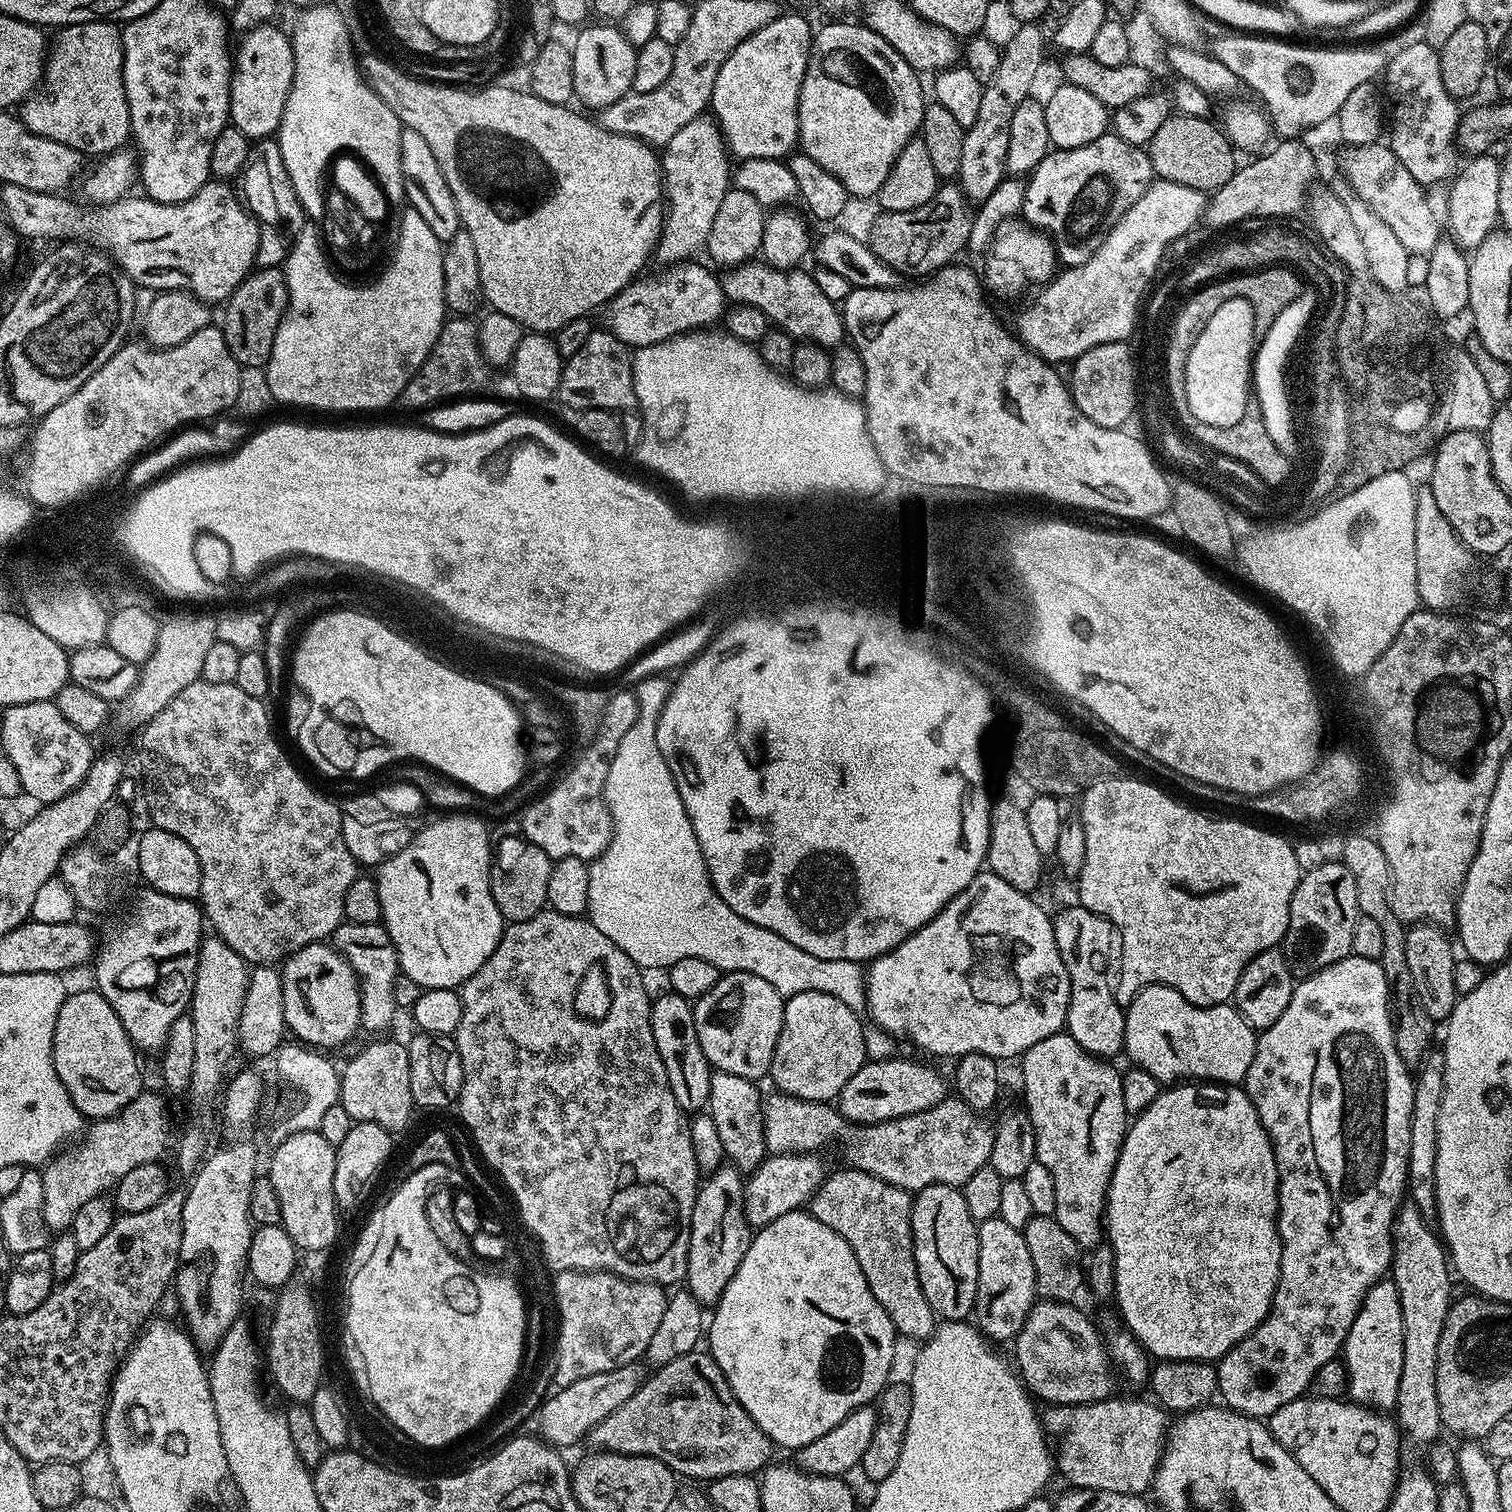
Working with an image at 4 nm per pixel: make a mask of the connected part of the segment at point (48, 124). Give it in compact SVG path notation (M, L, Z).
M91 20L81 24L63 25L53 40L51 37L44 62L44 79L18 108L19 118L28 129L42 138L62 142L62 146L70 146L88 158L98 158L121 149L129 141L132 127L122 82L124 51L120 30L121 25L111 20Z

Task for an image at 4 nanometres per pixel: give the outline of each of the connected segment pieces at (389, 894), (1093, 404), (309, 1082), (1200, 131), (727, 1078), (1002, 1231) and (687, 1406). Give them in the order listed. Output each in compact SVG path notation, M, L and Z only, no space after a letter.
M444 814L441 815L444 816L441 820L436 820L433 824L425 823L423 827L417 831L416 835L412 837L412 841L410 841L401 852L385 860L374 872L374 879L378 886L379 901L382 902L382 914L380 918L384 929L390 934L390 938L392 939L399 971L409 975L410 978L414 978L414 981L416 981L418 986L422 989L459 989L476 973L478 966L482 966L482 962L486 962L486 958L490 958L490 954L494 954L494 950L498 946L498 942L502 938L506 927L504 916L498 910L498 906L494 902L494 894L492 893L492 858L494 855L494 843L489 836L489 825L484 825L476 816L452 815L456 814Z
M1110 342L1086 350L1071 365L1070 391L1072 401L1094 422L1103 428L1124 428L1138 408L1137 365L1134 352L1127 343Z
M285 1042L276 1049L276 1072L292 1087L292 1109L273 1126L273 1141L282 1141L290 1134L317 1131L326 1110L339 1101L340 1072L324 1056L327 1055L323 1051L299 1042Z
M1169 115L1162 126L1154 130L1154 138L1150 138L1146 145L1153 173L1161 180L1178 182L1182 186L1202 190L1205 194L1221 188L1235 174L1238 159L1236 160L1237 153L1225 136L1223 127L1219 123L1211 122L1208 118Z
M713 1071L710 1078L707 1115L712 1116L714 1126L718 1126L718 1138L722 1138L725 1157L744 1174L751 1173L766 1159L762 1095L756 1088L759 1087L753 1081L738 1078L738 1074Z
M1000 1215L979 1221L976 1233L978 1234L978 1290L974 1309L975 1323L989 1341L1015 1341L1033 1304L1038 1300L1034 1262L1030 1262L1030 1250L1026 1247L1026 1238L1021 1229L1002 1222Z
M707 1351L687 1352L682 1358L674 1358L674 1362L659 1365L653 1372L656 1373L653 1376L651 1373L627 1402L622 1402L622 1406L606 1414L606 1418L592 1428L590 1440L596 1443L599 1451L653 1456L672 1469L677 1477L689 1476L692 1482L711 1482L730 1474L750 1476L768 1467L774 1453L772 1439L762 1434L754 1418L750 1418L738 1398L734 1398L722 1370Z

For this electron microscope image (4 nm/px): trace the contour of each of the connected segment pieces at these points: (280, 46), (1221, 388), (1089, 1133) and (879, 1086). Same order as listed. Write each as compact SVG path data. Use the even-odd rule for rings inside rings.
M275 23L259 24L243 33L240 49L234 52L232 85L230 86L231 127L238 129L249 141L267 140L280 131L282 110L294 78L294 50L287 31L275 28Z
M1242 297L1230 298L1214 310L1205 329L1186 358L1185 402L1192 420L1206 426L1234 426L1248 415L1250 389L1253 387L1252 364L1258 337L1254 326L1254 310Z
M1057 1034L1050 1038L1042 1038L1042 1042L1038 1042L1038 1046L1030 1046L1030 1050L1026 1050L1022 1057L1024 1063L1024 1104L1030 1122L1034 1126L1034 1138L1036 1139L1036 1163L1046 1166L1046 1170L1050 1170L1050 1174L1054 1174L1054 1206L1056 1207L1056 1215L1054 1219L1058 1222L1058 1226L1062 1226L1062 1230L1066 1230L1066 1234L1070 1234L1070 1238L1074 1238L1081 1246L1095 1246L1101 1243L1102 1233L1105 1231L1104 1223L1104 1206L1108 1203L1108 1187L1110 1186L1110 1178L1114 1174L1114 1166L1118 1162L1118 1154L1120 1147L1124 1141L1124 1135L1128 1132L1130 1123L1130 1114L1126 1110L1126 1102L1122 1102L1122 1075L1119 1071L1115 1072L1111 1068L1107 1059L1091 1056L1090 1053L1082 1050L1082 1046L1078 1046L1078 1042L1074 1042L1074 1038L1067 1034Z
M869 1059L842 1086L838 1097L838 1111L849 1124L863 1126L865 1124L884 1124L894 1118L902 1118L910 1114L922 1114L922 1110L930 1110L938 1106L938 1102L946 1099L950 1092L950 1084L936 1068L928 1064L919 1064L916 1060Z

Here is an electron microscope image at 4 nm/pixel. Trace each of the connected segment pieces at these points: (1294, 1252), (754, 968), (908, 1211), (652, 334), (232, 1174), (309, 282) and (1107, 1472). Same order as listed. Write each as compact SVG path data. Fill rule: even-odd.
M1347 956L1313 976L1305 976L1292 989L1290 1006L1282 1010L1282 1018L1274 1022L1274 1026L1263 1029L1256 1038L1254 1062L1250 1062L1250 1070L1246 1070L1243 1090L1254 1102L1254 1110L1258 1110L1258 1118L1266 1130L1272 1143L1274 1158L1278 1166L1278 1182L1280 1183L1280 1215L1278 1227L1282 1242L1282 1262L1278 1286L1274 1290L1274 1298L1266 1318L1242 1342L1238 1342L1215 1365L1216 1386L1218 1396L1227 1407L1244 1416L1267 1418L1278 1410L1278 1406L1286 1406L1286 1402L1301 1399L1311 1389L1314 1374L1318 1374L1326 1362L1337 1359L1344 1347L1344 1339L1366 1298L1366 1294L1375 1284L1385 1279L1392 1266L1392 1223L1396 1212L1400 1209L1406 1196L1408 1183L1408 1155L1410 1154L1410 1114L1414 1094L1413 1073L1409 1065L1399 1056L1395 1048L1395 1030L1389 1007L1390 985L1386 982L1386 974L1382 974L1379 960Z
M655 675L635 685L638 718L634 718L634 726L626 730L622 742L618 742L618 750L614 750L614 758L604 783L604 805L610 810L612 840L600 857L588 864L590 894L587 919L598 926L598 930L602 930L602 934L606 934L606 938L610 938L610 942L614 942L614 946L618 946L618 950L622 950L622 954L629 956L642 970L667 970L682 962L682 958L702 958L702 962L710 962L710 966L722 974L754 974L770 982L770 986L774 986L774 990L778 990L782 997L802 994L806 990L822 990L822 994L834 994L834 998L842 998L842 1002L846 1002L846 1006L850 1006L850 1010L857 1014L863 1013L866 1008L866 972L860 964L849 960L818 958L815 954L806 954L806 950L798 950L798 946L794 946L794 942L786 942L782 934L754 926L754 922L746 922L746 918L734 914L734 910L730 910L730 906L726 906L726 902L722 902L714 890L706 862L702 858L702 846L698 846L698 838L694 838L694 828L690 826L686 806L682 806L682 798L670 774L670 766L666 766L666 758L662 758L662 750L658 750L658 718L670 694L670 680L667 679L667 675Z
M844 1166L841 1172L831 1171L825 1175L820 1188L812 1195L810 1211L818 1222L846 1238L862 1266L862 1274L866 1274L866 1282L870 1282L874 1298L878 1298L882 1310L890 1314L890 1322L894 1322L897 1333L923 1342L936 1328L938 1317L930 1302L926 1302L926 1294L922 1294L918 1282L918 1266L912 1249L913 1199L913 1193L904 1188Z
M681 262L665 267L664 272L657 276L645 275L637 278L620 291L610 302L612 308L612 324L610 330L629 349L639 350L646 346L654 346L666 342L675 336L683 336L685 332L694 332L707 329L721 319L726 311L726 297L724 287L720 284L720 276L712 273L713 269L707 263L692 264L693 262Z
M240 1072L236 1077L227 1081L226 1087L222 1092L222 1106L224 1102L224 1136L228 1141L221 1146L220 1149L209 1151L208 1155L204 1157L199 1168L196 1169L194 1175L191 1177L192 1184L187 1185L188 1193L186 1194L186 1202L182 1206L182 1250L180 1251L180 1267L176 1269L176 1278L174 1281L174 1289L179 1300L179 1315L184 1315L182 1321L183 1327L186 1329L193 1342L195 1342L197 1349L204 1354L212 1354L221 1342L223 1335L228 1331L230 1326L233 1326L236 1320L241 1319L242 1312L240 1312L240 1303L244 1300L244 1280L246 1281L246 1273L248 1271L248 1251L250 1250L250 1242L252 1241L252 1234L254 1225L250 1216L250 1194L252 1187L258 1175L256 1169L256 1148L248 1139L252 1136L252 1123L256 1120L256 1115L260 1112L260 1103L264 1100L264 1080L256 1072Z
M408 206L403 209L400 217L400 237L396 240L396 247L392 249L390 259L386 267L371 282L364 282L361 288L355 288L352 284L343 284L339 280L341 277L334 271L326 249L322 243L322 237L315 224L305 223L301 232L295 233L292 249L288 252L288 257L282 263L282 271L286 278L288 287L288 309L280 319L278 334L274 338L274 346L270 350L270 358L266 369L269 392L273 401L280 404L293 404L296 408L317 408L320 412L372 412L375 408L384 408L387 404L396 404L400 399L402 390L410 382L410 378L422 366L422 362L430 354L430 350L436 345L437 338L446 323L446 309L444 306L444 279L442 278L442 258L444 257L444 244L430 230L426 218L418 214Z
M1109 1398L1106 1400L1099 1400L1093 1404L1057 1404L1055 1406L1048 1406L1043 1409L1042 1423L1045 1433L1049 1437L1057 1436L1061 1440L1060 1457L1057 1455L1054 1460L1055 1467L1069 1480L1069 1485L1072 1488L1085 1488L1086 1490L1106 1490L1114 1494L1122 1494L1123 1496L1138 1496L1147 1493L1152 1486L1152 1479L1156 1476L1156 1467L1160 1464L1160 1456L1163 1454L1166 1447L1166 1437L1170 1427L1169 1417L1166 1415L1165 1409L1161 1408L1159 1404L1148 1400L1116 1400L1117 1398Z

